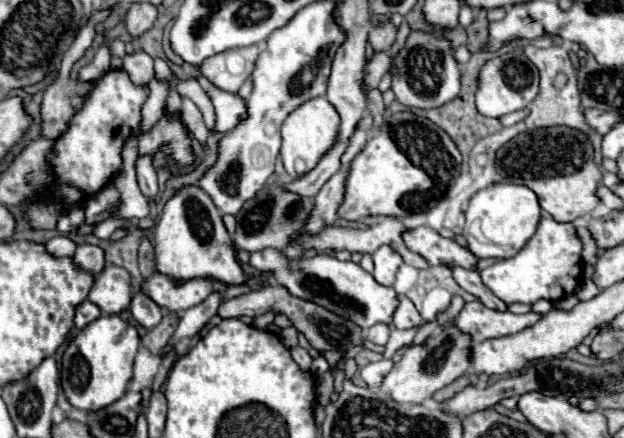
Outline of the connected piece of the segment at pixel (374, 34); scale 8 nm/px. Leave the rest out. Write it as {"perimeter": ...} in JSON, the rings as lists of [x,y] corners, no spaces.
{"perimeter":[[[380,20],[368,36],[368,42],[374,52],[388,52],[396,40],[396,26],[390,20]]]}

